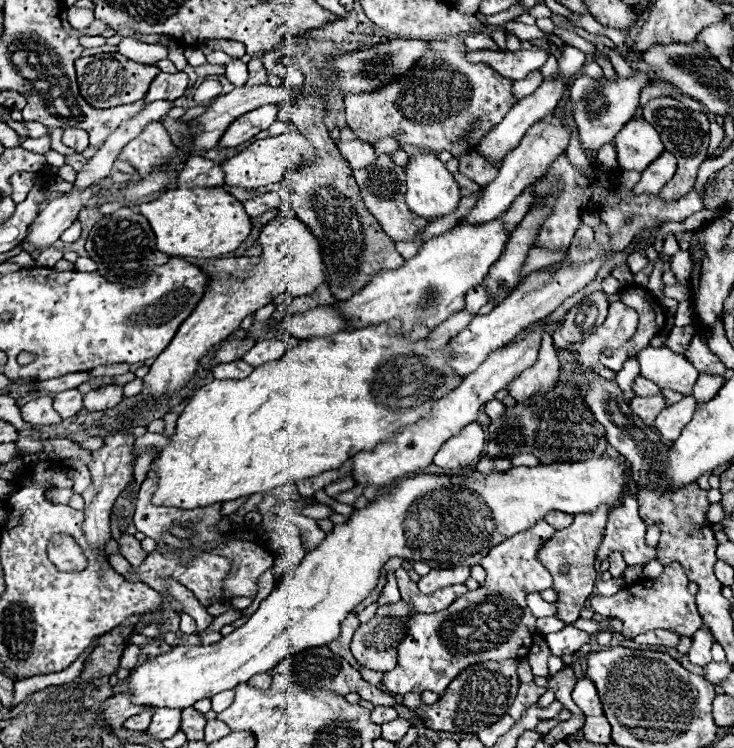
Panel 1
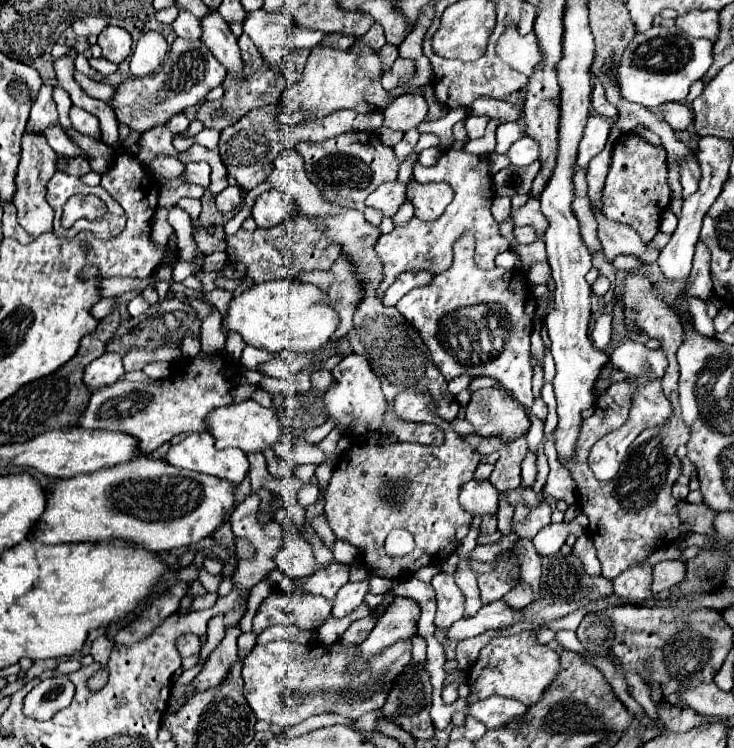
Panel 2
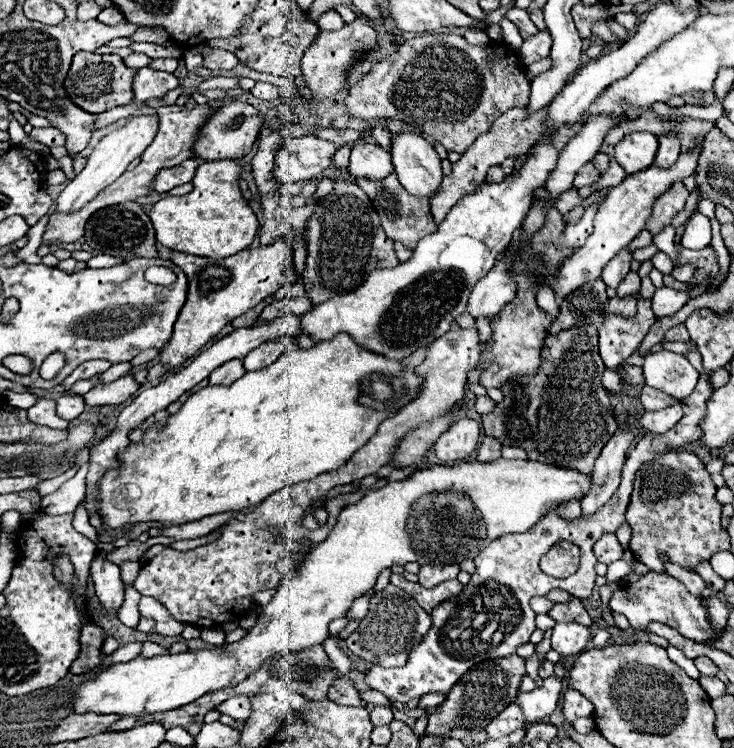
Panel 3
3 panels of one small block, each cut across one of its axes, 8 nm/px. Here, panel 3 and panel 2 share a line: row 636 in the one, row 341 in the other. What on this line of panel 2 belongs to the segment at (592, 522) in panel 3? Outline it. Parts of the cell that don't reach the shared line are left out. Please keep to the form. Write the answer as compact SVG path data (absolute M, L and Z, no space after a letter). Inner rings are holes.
M466 232L456 242L452 266L436 274L430 286L408 292L396 308L406 322L410 318L410 324L418 330L436 368L446 380L460 374L490 376L510 388L518 402L532 404L530 332L536 298L520 270L482 270L474 264L472 232ZM476 304L488 304L492 308L466 308Z

